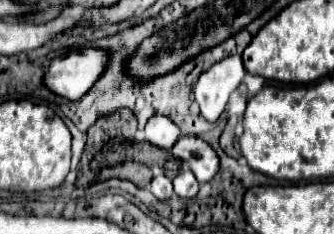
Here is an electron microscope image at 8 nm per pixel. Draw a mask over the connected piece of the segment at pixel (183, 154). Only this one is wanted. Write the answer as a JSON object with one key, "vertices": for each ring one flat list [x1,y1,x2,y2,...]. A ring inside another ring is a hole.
{"vertices":[[181,136,171,154,177,160,185,162,201,184,209,182,219,172,217,152,197,136]]}

